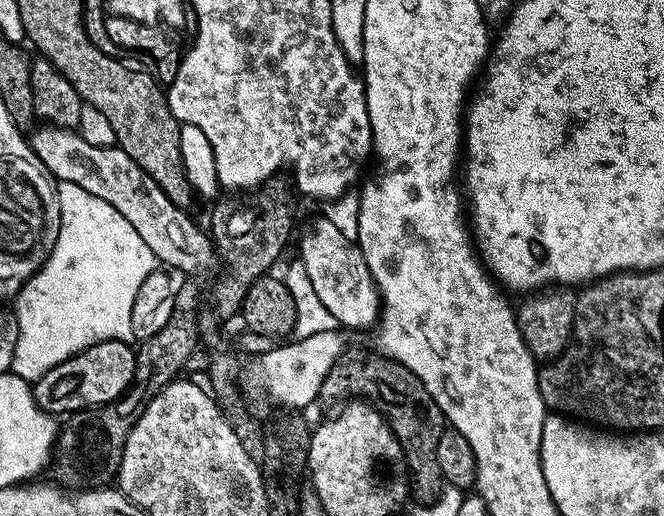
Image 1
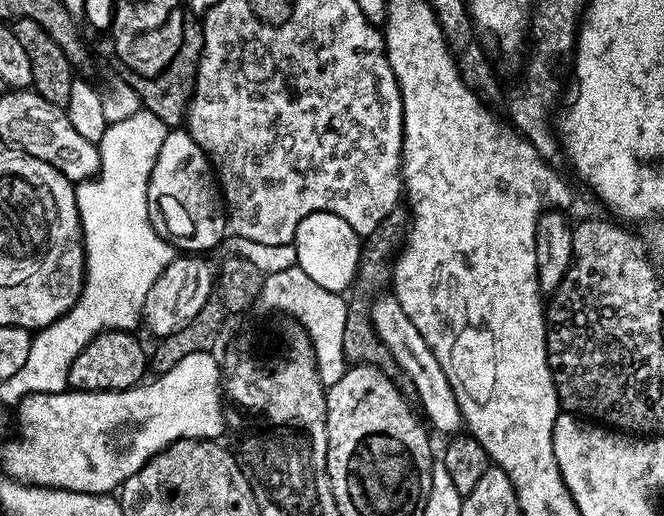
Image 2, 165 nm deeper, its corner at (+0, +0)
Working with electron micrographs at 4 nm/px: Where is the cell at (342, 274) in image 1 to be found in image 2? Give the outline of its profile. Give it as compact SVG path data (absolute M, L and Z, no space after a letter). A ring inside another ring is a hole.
M381 294L372 301L372 325L378 338L390 350L390 354L394 354L401 373L405 377L408 375L408 380L412 383L412 388L416 391L421 406L424 407L423 415L426 417L427 423L433 429L436 427L440 432L459 433L462 428L462 417L450 382L446 378L438 358L434 358L434 350L430 346L426 346L426 338L422 338L422 334L418 334L418 326L414 326L414 322L410 322L410 318L406 318L406 310L402 310L395 295Z

